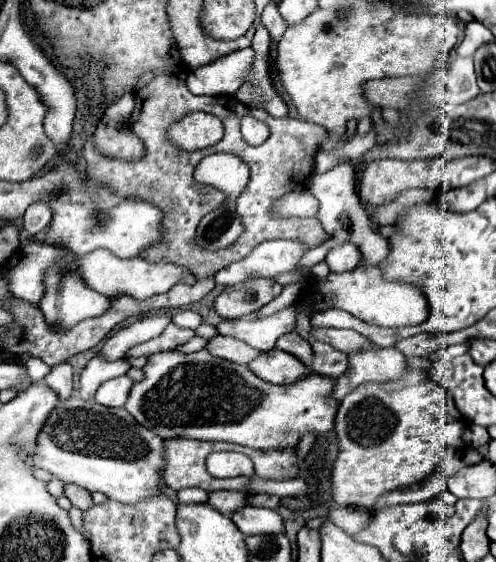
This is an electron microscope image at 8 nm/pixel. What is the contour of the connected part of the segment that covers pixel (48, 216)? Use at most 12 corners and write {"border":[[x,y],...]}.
{"border":[[30,206],[24,230],[38,234],[52,220],[50,206]]}

